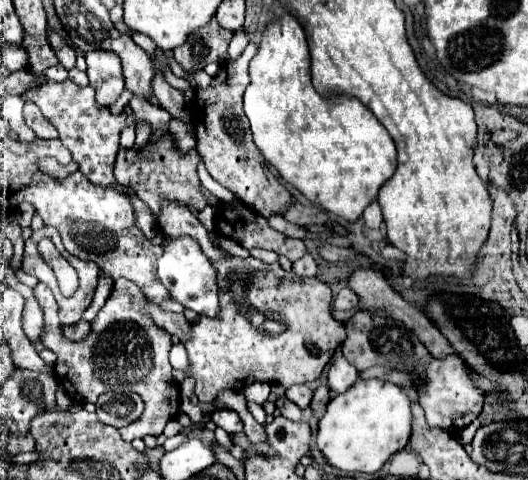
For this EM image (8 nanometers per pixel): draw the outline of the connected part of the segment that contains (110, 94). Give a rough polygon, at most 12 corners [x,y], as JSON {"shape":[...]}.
{"shape":[[86,52],[98,106],[110,108],[124,90],[120,58]]}

